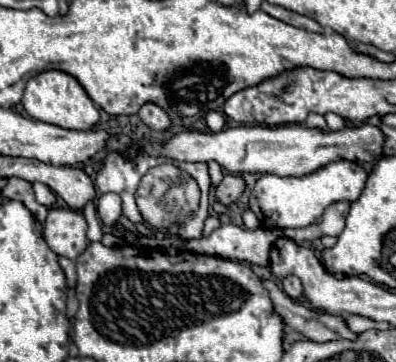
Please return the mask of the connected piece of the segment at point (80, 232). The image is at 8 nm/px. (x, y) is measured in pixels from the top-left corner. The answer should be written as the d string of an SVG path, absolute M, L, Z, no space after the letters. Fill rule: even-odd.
M50 207L44 221L44 239L56 255L76 259L88 245L84 215L68 207Z

